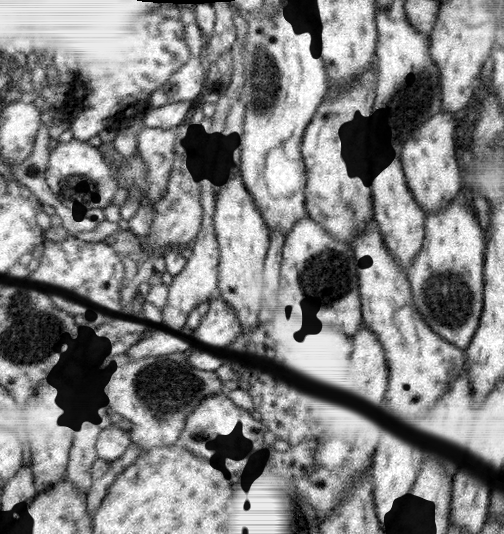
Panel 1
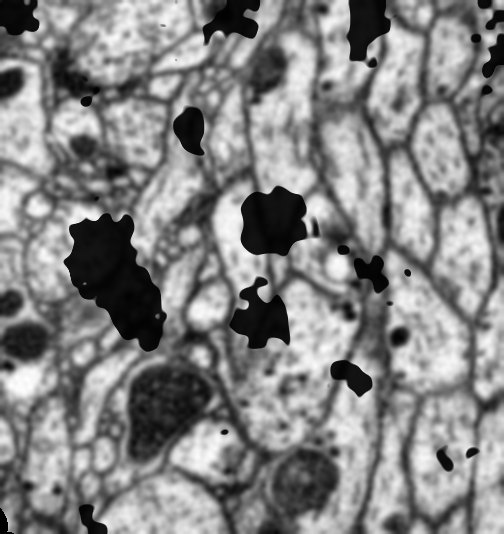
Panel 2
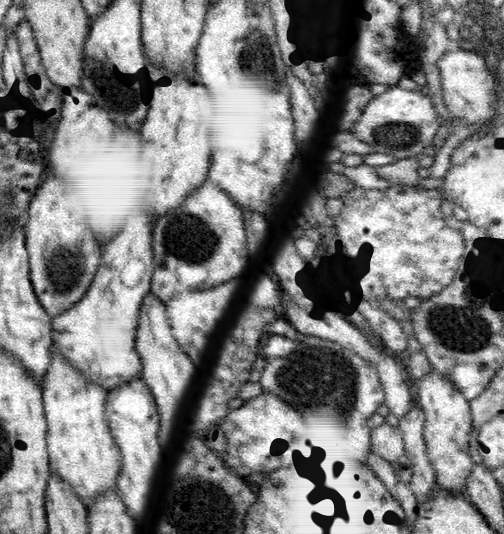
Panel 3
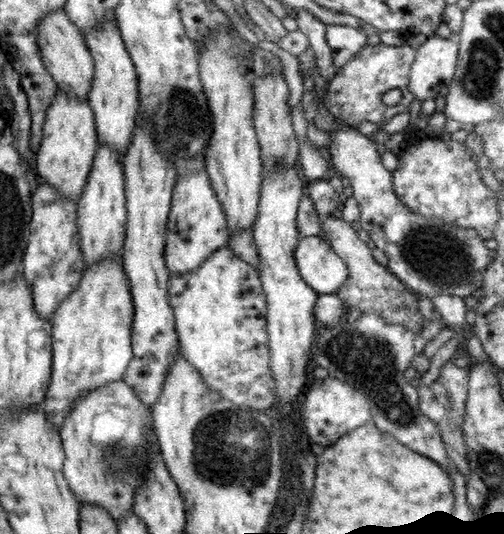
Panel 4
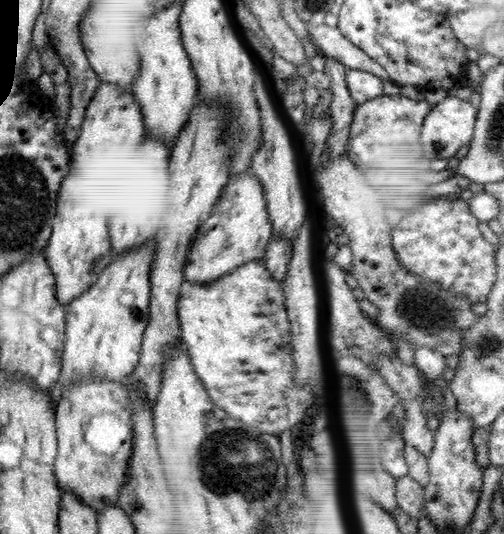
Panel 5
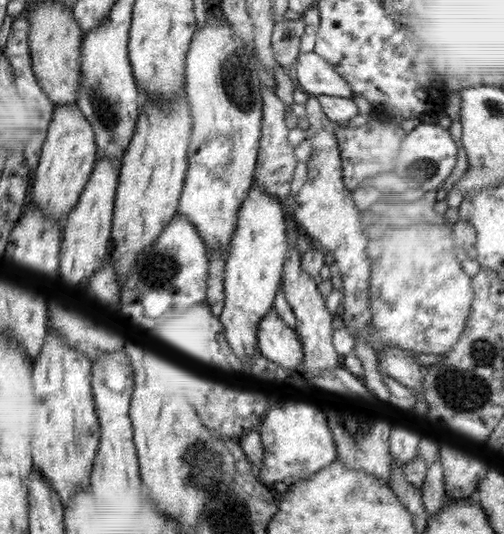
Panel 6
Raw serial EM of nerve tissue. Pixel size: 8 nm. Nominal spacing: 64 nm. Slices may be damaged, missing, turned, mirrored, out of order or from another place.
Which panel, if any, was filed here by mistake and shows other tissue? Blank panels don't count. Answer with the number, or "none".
none

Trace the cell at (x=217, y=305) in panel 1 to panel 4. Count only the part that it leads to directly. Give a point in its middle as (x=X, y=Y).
(x=319, y=267)

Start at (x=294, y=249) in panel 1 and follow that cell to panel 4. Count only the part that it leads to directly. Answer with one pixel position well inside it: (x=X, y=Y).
(x=195, y=226)

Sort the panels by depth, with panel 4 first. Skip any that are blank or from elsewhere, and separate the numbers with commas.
4, 5, 2, 6, 3, 1

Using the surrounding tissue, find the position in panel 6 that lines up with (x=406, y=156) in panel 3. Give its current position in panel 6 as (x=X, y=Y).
(x=428, y=190)

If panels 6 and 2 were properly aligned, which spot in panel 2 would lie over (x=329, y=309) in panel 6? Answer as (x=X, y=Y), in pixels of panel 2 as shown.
(x=164, y=267)

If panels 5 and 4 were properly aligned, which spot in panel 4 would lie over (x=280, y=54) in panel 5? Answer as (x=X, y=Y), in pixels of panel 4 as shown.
(x=253, y=21)

